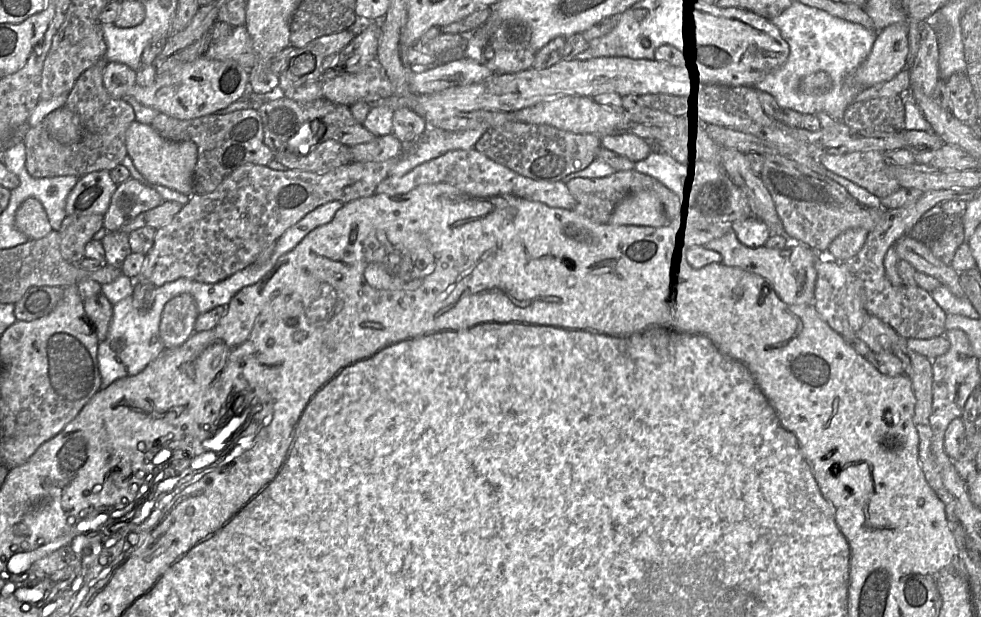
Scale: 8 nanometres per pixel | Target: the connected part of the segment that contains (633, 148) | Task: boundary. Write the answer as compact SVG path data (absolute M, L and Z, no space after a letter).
M630 133L603 135L600 137L600 147L633 162L646 158L652 152L649 142Z

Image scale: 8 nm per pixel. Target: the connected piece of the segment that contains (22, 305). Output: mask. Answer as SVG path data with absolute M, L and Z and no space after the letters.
M37 286L29 288L15 304L18 321L32 321L51 313L61 301L64 287Z

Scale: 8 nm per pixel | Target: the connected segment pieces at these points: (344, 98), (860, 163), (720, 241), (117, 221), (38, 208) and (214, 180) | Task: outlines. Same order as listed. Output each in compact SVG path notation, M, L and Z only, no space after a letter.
M378 63L355 73L325 71L320 83L323 98L338 104L353 105L364 100L383 78L383 70Z
M871 150L843 155L822 155L819 162L829 171L855 183L869 193L885 199L901 187L889 174L884 153Z
M731 230L722 237L710 241L708 248L719 252L724 264L741 267L766 279L783 302L789 305L812 305L817 280L815 262L818 252L808 245L791 243L784 250L769 248L766 245L749 247L740 242L736 233Z
M130 177L114 192L104 214L103 227L110 232L119 231L140 213L159 206L163 201L159 192Z
M28 198L20 205L15 226L30 240L44 238L53 230L42 203L35 198Z
M255 108L235 110L227 114L213 113L189 120L160 113L150 125L166 140L192 141L197 145L198 157L193 179L197 194L213 192L230 173L245 164L267 166L274 160L275 153L264 141L262 117Z

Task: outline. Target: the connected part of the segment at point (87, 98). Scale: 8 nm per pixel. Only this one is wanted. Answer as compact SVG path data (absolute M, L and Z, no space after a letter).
M105 57L98 60L92 67L85 70L77 79L73 89L68 95L64 107L76 113L83 129L81 140L76 144L63 145L49 136L42 124L31 126L24 136L23 143L26 150L26 169L30 175L36 178L77 176L82 177L88 173L100 170L111 171L121 164L124 157L128 155L126 146L126 132L135 120L133 107L121 98L109 95L103 85L103 72L108 64Z

